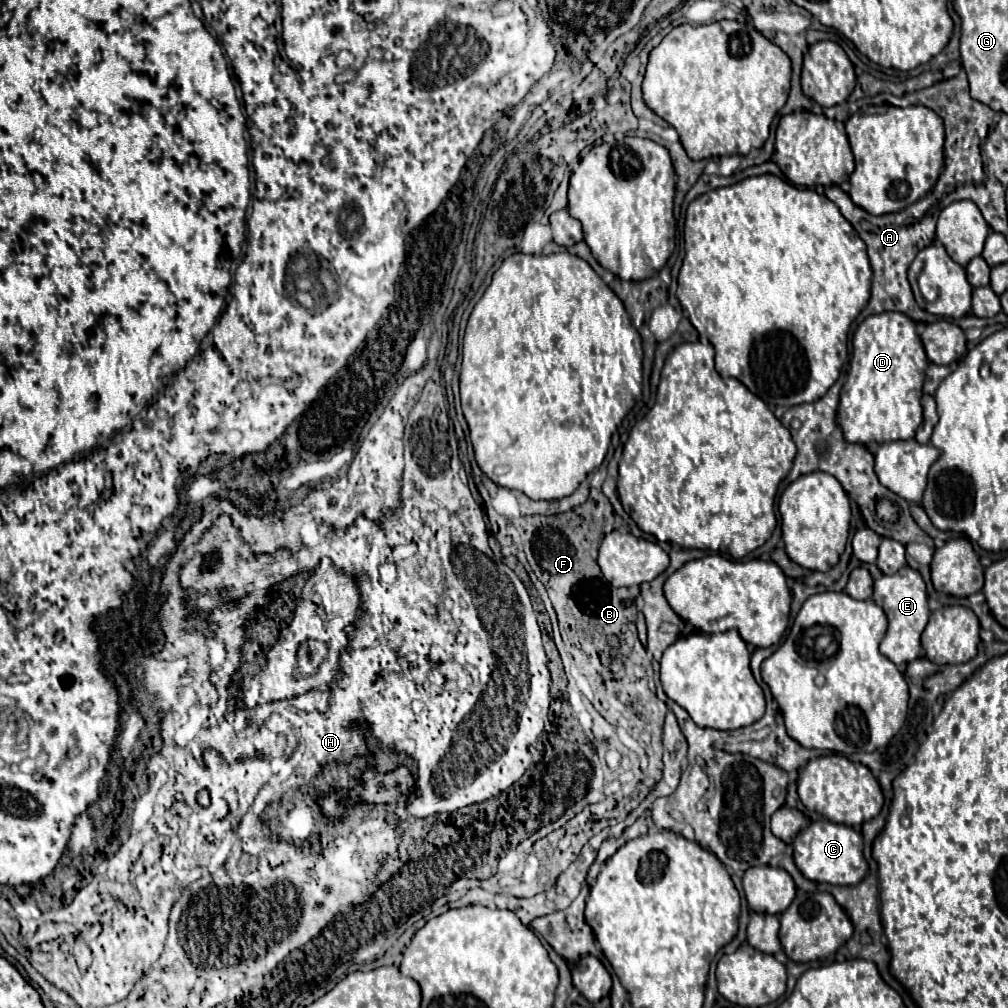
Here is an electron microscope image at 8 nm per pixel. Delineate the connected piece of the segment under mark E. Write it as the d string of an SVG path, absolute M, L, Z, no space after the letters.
M902 567L894 575L882 575L874 583L874 601L884 609L890 625L886 631L886 637L880 643L880 653L886 655L892 663L902 665L910 663L920 655L920 635L924 627L928 625L930 609L928 609L928 595L926 585L922 581L922 575L912 567Z

